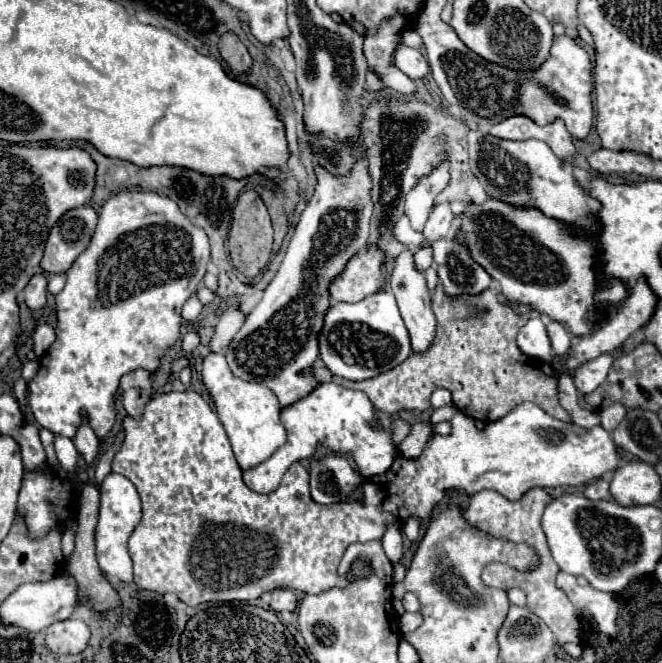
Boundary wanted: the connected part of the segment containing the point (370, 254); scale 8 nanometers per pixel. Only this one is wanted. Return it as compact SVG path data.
M374 246L362 250L348 262L344 274L336 278L330 286L330 294L336 302L358 302L364 300L368 294L374 294L382 286L382 266L384 254Z

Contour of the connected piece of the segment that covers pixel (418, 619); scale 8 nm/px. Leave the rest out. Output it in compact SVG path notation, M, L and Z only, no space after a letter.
M406 612L406 614L400 618L400 630L402 630L404 634L414 632L420 624L422 624L422 614L420 614L420 612L414 612L414 614Z

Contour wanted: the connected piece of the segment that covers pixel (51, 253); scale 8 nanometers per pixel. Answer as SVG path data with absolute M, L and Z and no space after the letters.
M90 206L72 208L66 214L62 214L48 234L42 270L48 274L68 272L74 260L88 248L96 224L98 212Z

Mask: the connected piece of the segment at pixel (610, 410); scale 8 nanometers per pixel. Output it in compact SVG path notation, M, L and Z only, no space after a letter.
M612 404L612 406L604 408L604 410L600 412L602 428L604 428L604 430L608 430L608 432L612 432L612 430L622 422L624 414L626 414L626 408L624 408L624 406L620 406L620 404Z

